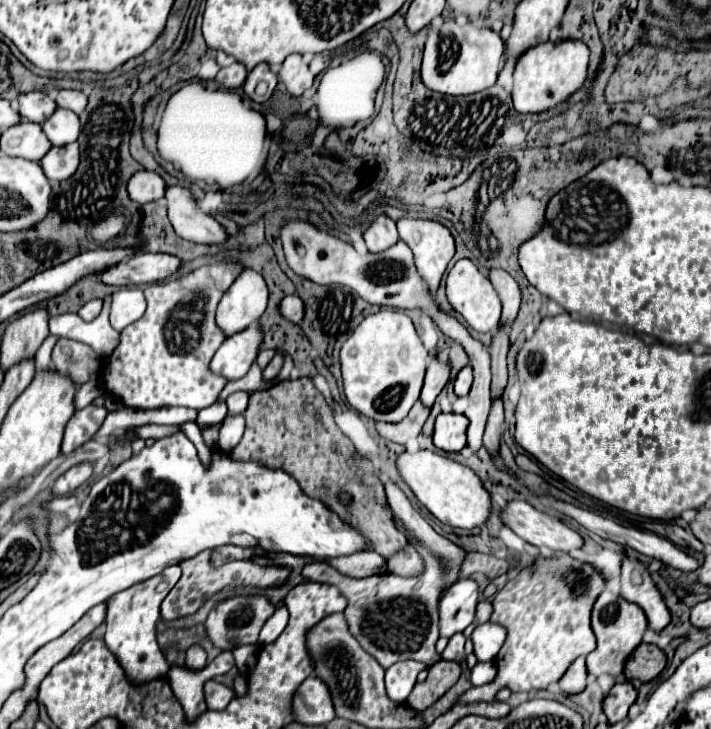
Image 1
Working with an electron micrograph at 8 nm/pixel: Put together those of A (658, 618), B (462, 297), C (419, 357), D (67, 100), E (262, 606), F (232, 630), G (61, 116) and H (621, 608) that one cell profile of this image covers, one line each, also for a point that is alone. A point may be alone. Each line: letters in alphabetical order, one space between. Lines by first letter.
A
B
C
D
E F
G
H

